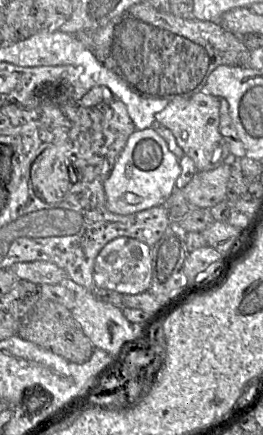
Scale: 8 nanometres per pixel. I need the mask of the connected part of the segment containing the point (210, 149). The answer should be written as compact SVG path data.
M200 91L189 98L170 100L169 104L160 112L156 113L155 120L168 128L174 135L177 144L185 155L189 156L196 166L197 171L210 171L229 162L231 153L229 146L220 134L220 100L211 94Z

